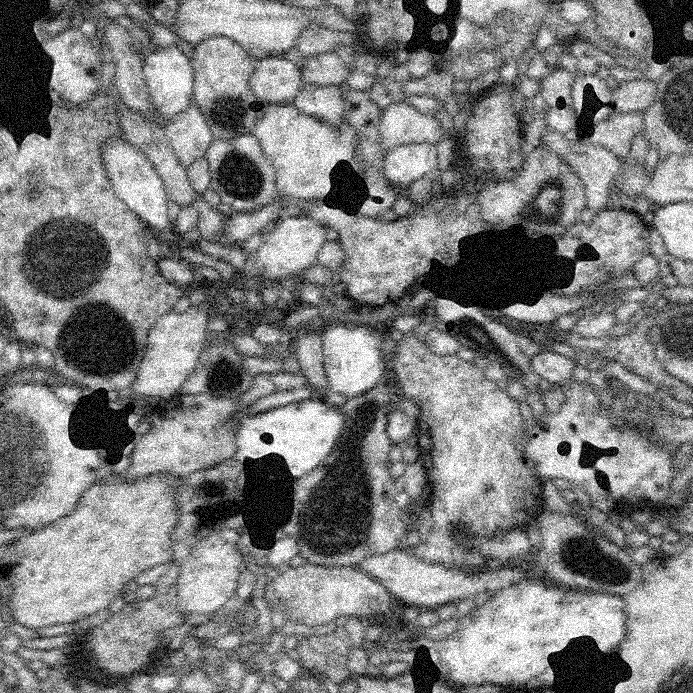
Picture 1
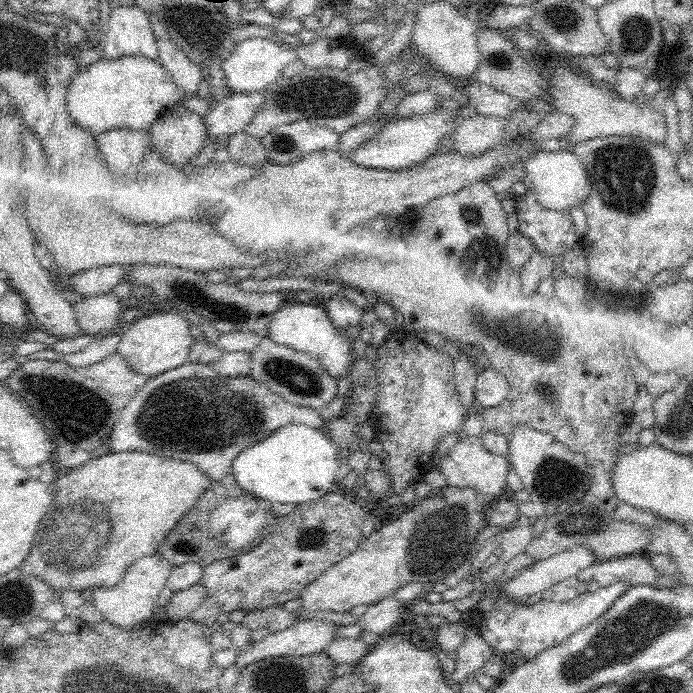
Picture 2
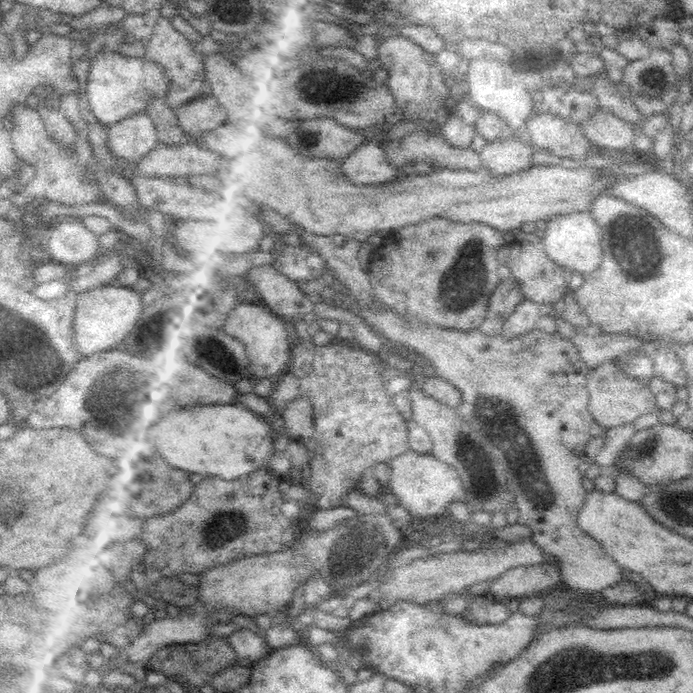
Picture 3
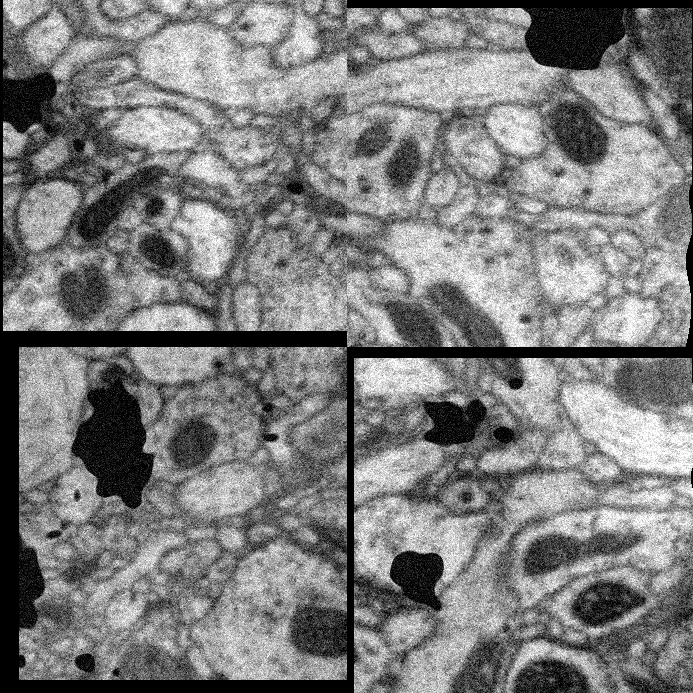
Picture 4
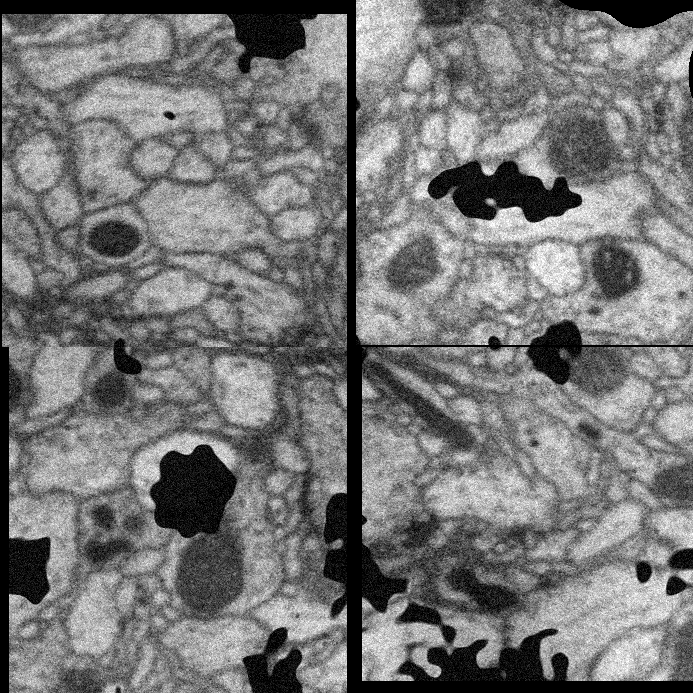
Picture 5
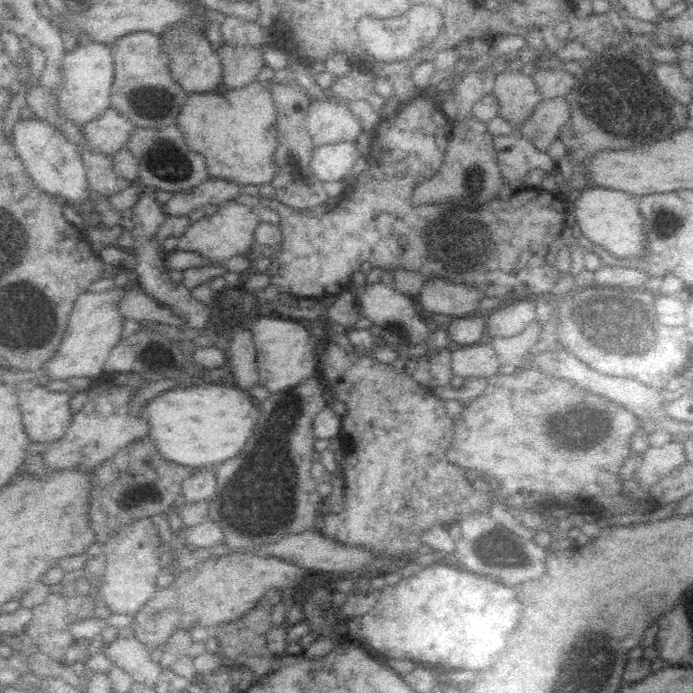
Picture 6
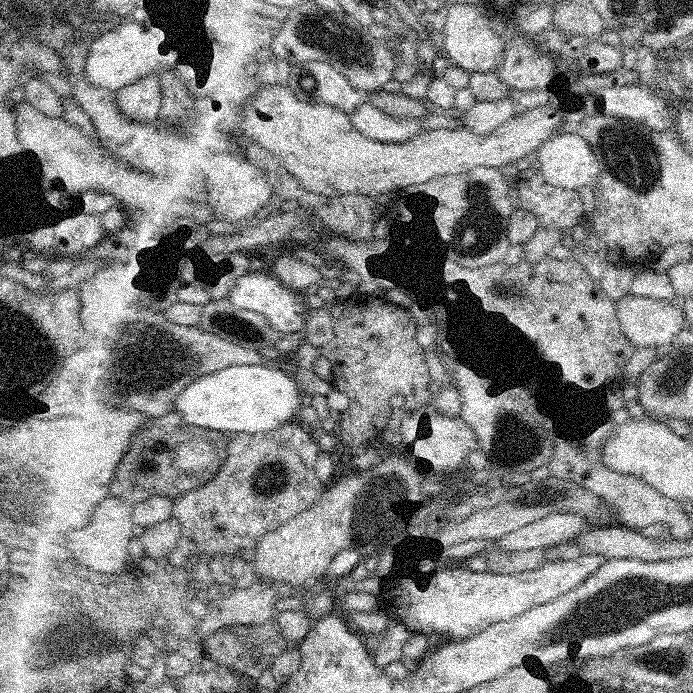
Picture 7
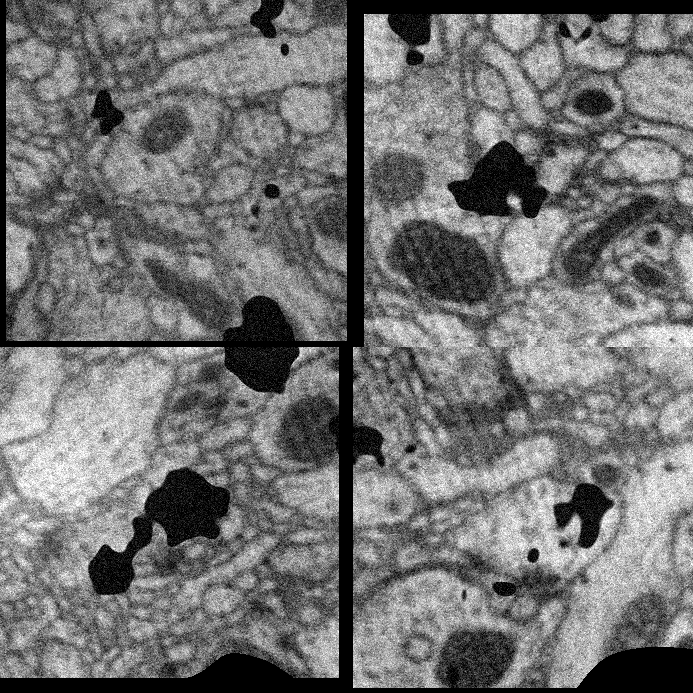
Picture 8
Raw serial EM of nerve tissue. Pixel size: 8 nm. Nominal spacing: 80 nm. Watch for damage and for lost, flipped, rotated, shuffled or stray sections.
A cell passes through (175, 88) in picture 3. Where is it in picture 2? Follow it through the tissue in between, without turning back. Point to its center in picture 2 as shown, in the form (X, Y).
(130, 32)

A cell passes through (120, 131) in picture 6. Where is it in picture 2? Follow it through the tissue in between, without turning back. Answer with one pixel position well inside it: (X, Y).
(125, 151)

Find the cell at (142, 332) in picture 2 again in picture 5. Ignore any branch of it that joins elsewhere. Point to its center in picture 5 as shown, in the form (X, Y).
(57, 374)

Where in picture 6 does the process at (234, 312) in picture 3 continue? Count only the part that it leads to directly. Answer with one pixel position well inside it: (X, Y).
(286, 354)

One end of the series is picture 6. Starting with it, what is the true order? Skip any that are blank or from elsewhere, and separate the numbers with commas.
6, 1, 5, 8, 4, 3, 7, 2

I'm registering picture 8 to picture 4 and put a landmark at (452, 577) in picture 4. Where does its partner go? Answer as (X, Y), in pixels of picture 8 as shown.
(599, 549)

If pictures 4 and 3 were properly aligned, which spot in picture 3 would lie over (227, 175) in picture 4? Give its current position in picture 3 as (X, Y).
(282, 289)

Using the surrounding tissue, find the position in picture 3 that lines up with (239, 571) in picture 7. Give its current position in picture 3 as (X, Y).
(191, 591)

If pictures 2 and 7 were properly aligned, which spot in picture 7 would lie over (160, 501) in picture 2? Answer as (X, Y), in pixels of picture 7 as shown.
(101, 442)

